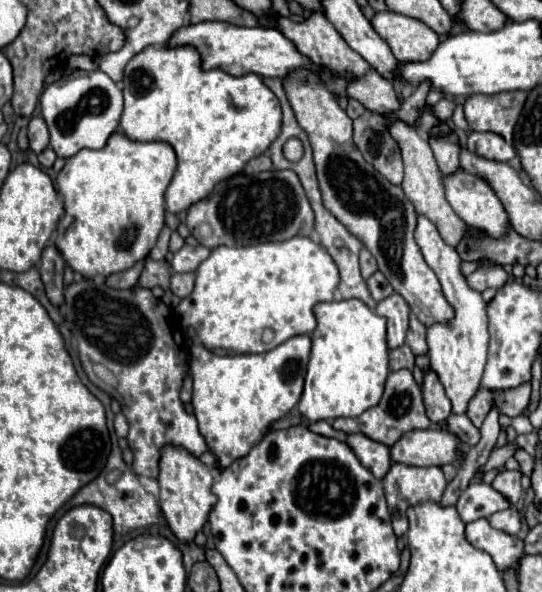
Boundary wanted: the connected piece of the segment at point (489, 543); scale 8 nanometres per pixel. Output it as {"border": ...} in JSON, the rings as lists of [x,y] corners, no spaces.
{"border":[[[478,519],[466,525],[466,539],[476,547],[492,555],[500,571],[516,569],[524,557],[524,541],[504,531],[490,527],[488,519]]]}

